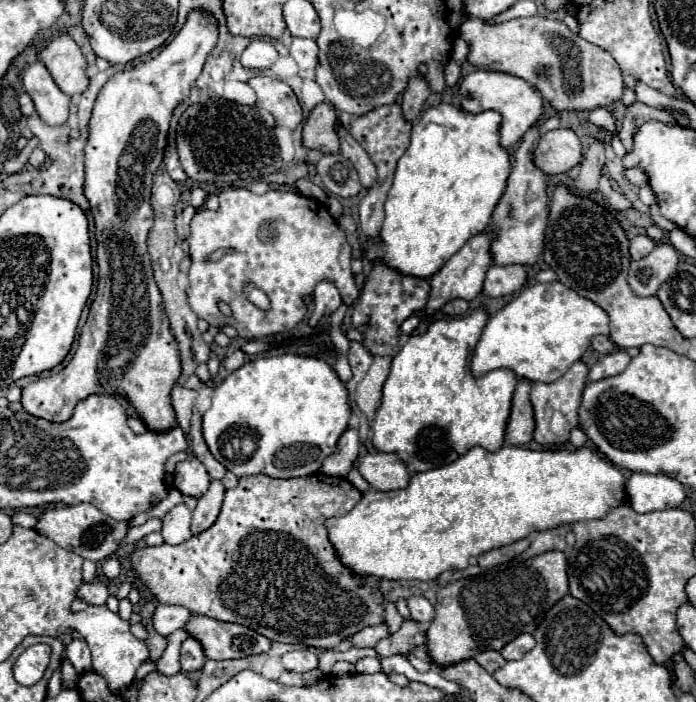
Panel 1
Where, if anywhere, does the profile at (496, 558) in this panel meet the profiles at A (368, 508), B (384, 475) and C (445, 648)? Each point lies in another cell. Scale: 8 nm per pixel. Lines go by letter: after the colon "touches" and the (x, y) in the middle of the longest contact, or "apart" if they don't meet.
A: touches (503, 545)
B: apart
C: touches (497, 565)

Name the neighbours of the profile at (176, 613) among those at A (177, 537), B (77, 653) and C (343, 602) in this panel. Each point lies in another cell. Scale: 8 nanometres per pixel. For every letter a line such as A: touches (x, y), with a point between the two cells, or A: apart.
A: apart
B: apart
C: touches (176, 605)

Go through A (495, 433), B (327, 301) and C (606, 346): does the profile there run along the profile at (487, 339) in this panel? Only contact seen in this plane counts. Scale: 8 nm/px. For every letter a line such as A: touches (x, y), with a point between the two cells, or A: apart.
A: touches (492, 369)
B: apart
C: touches (597, 334)

